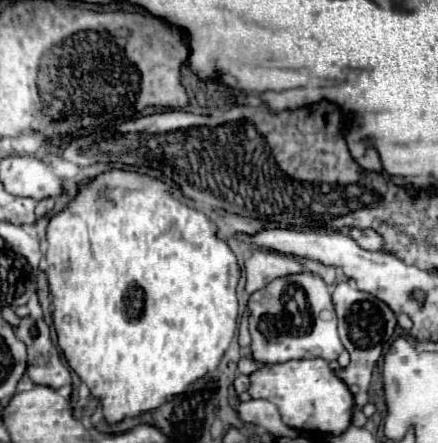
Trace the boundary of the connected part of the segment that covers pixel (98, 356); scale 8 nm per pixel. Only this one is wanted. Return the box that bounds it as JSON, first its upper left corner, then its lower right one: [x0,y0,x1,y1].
[46,171,241,425]

